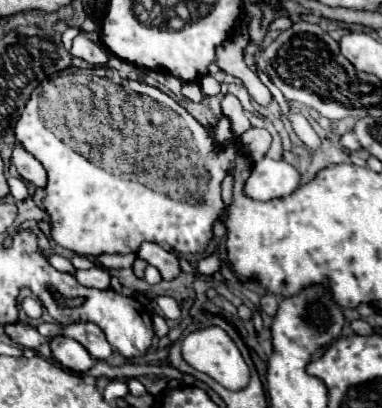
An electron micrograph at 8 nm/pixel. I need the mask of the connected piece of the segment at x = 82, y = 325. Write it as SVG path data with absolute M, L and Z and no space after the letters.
M54 322L54 324L40 324L36 328L46 338L68 336L68 338L78 340L88 350L88 354L96 360L106 360L112 354L112 346L108 344L104 332L92 322L74 322L74 324L68 324L68 326Z

